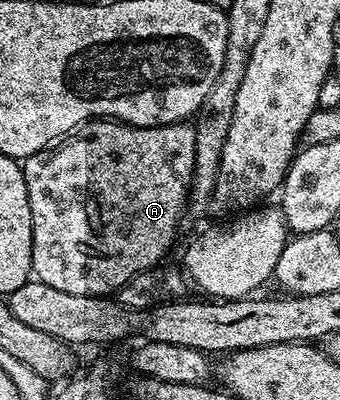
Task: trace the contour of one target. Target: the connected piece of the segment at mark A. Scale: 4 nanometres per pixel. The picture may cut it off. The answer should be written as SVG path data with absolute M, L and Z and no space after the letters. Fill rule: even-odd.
M93 118L81 124L75 132L68 133L59 142L34 153L23 161L26 194L30 198L32 215L32 271L35 279L46 286L54 286L54 290L62 290L66 294L107 297L109 294L119 293L121 286L130 282L130 278L134 278L138 273L155 269L155 264L167 254L168 247L175 242L176 231L180 228L180 219L186 216L186 205L194 170L195 133L195 127L188 122L163 124L157 128L136 128L132 124L121 124L118 120Z

